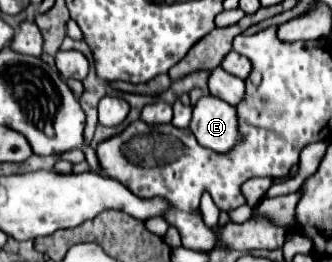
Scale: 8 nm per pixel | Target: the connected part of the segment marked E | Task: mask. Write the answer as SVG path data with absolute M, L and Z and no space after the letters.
M203 96L193 106L189 128L203 148L211 148L217 154L229 154L243 140L237 110L215 96Z

